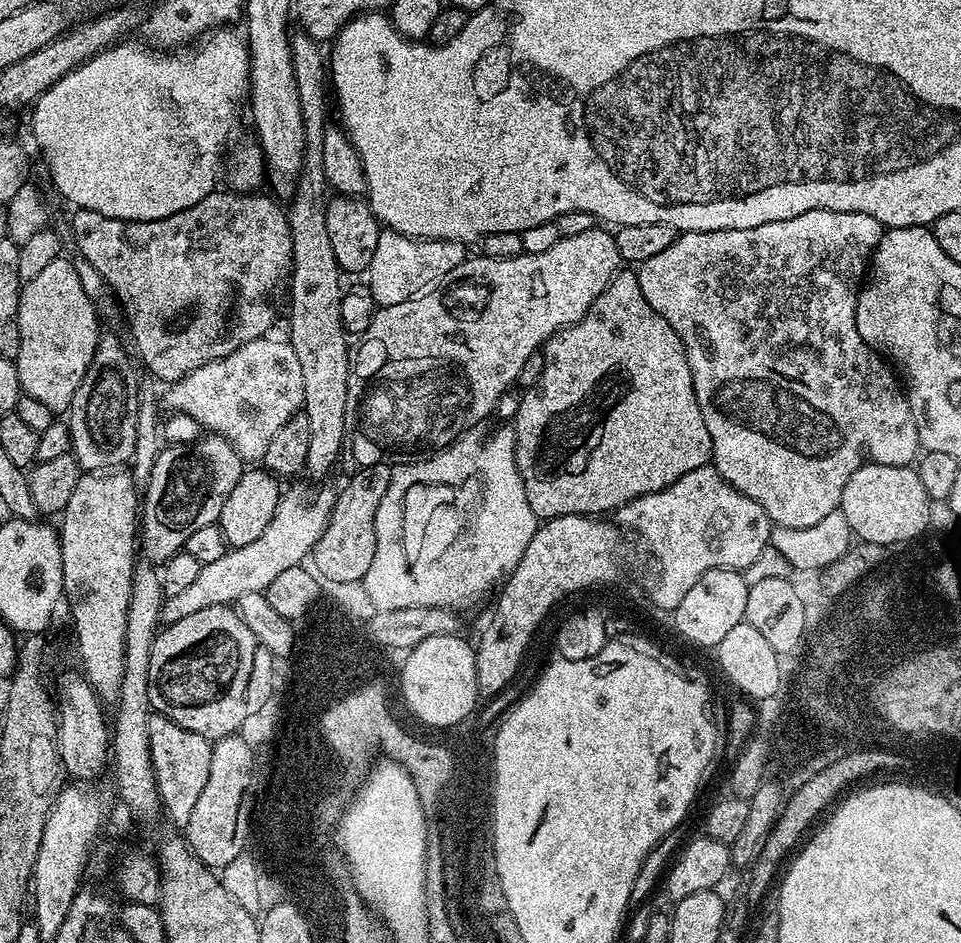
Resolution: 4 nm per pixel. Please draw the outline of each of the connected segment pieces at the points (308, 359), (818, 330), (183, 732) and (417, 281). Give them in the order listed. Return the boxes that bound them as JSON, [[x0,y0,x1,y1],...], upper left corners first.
[[287,30,350,480],[638,208,921,528],[149,712,213,822],[366,229,465,307]]

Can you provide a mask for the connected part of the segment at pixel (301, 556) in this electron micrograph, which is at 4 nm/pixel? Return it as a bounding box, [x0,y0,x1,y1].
[161,488,336,625]

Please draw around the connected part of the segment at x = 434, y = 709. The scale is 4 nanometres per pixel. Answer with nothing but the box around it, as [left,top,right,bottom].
[406,633,476,724]

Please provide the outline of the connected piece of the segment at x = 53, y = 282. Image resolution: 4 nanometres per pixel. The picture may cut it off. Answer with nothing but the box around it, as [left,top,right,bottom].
[14,258,102,414]

